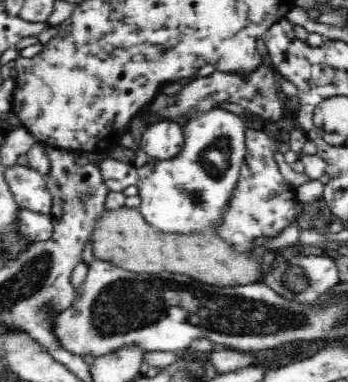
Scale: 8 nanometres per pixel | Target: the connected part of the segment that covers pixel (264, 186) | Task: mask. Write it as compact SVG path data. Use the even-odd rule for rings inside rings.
M246 128L246 157L243 166L240 169L240 176L233 194L230 199L224 220L218 229L218 235L227 243L234 246L235 251L250 251L256 249L253 247L255 237L277 237L287 225L295 219L295 209L299 203L296 187L291 186L283 175L279 172L279 167L275 162L275 152L279 151L275 139L261 130Z

